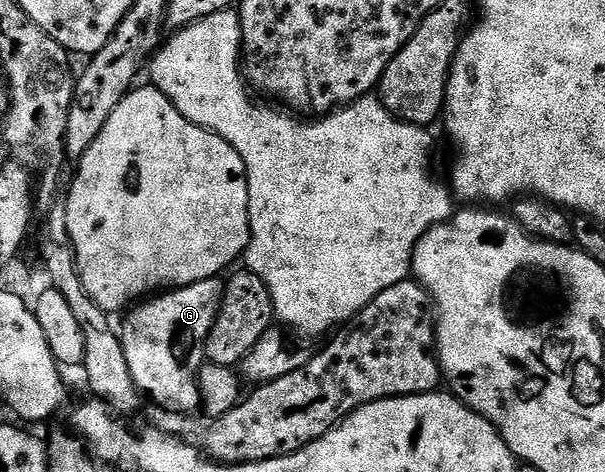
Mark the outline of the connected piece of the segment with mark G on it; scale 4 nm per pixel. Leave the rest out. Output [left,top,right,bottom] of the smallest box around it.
[120,278,226,415]

